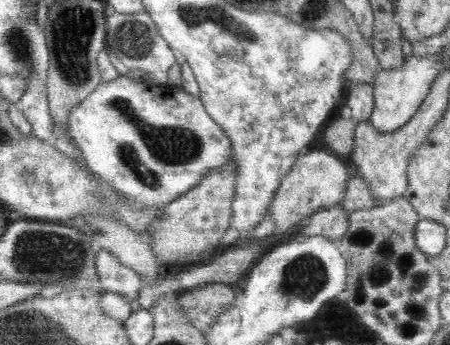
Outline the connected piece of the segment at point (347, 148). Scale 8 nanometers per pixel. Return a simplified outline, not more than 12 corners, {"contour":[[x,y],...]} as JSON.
{"contour":[[334,118],[324,131],[328,152],[351,159],[357,125]]}

